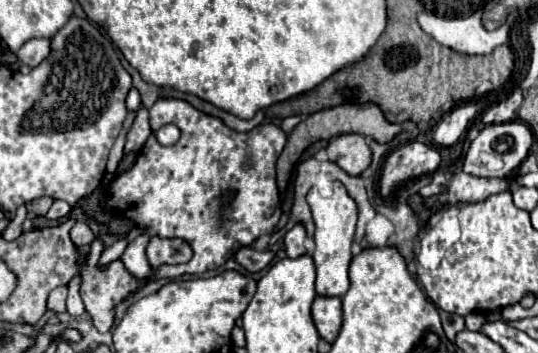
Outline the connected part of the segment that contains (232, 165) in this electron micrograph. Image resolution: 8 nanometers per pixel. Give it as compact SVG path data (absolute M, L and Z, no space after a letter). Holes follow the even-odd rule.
M157 99L157 103L149 109L149 117L151 117L151 131L153 131L151 137L143 145L135 165L129 171L123 171L111 179L109 193L103 199L107 209L125 215L139 229L145 229L145 233L135 237L121 255L125 269L133 277L157 281L157 279L175 279L181 275L201 275L209 269L217 269L225 265L225 261L231 259L237 249L249 247L257 237L273 231L273 227L279 223L281 217L279 191L275 183L275 163L287 143L287 135L281 127L265 123L255 127L247 135L237 133L231 131L221 119L201 113L181 99ZM169 123L179 123L181 137L173 147L163 147L157 141L155 131ZM155 235L165 239L173 239L173 237L185 239L193 249L191 261L177 267L153 269L147 261L145 249L151 237Z

